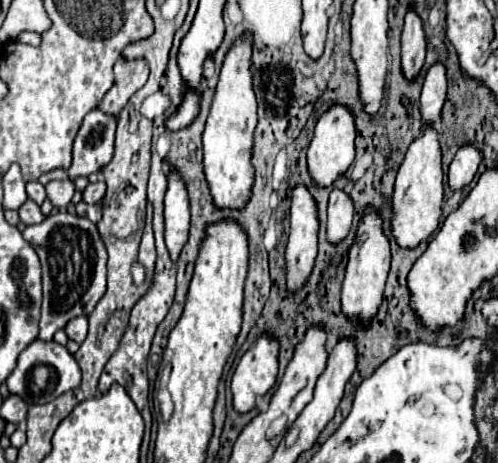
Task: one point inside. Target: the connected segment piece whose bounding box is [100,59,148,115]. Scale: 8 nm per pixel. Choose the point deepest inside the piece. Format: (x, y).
(131, 76)

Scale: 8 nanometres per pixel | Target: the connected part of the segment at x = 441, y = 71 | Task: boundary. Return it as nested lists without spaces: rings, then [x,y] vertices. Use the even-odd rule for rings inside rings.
[[[438,63],[428,69],[426,81],[422,87],[420,115],[424,125],[432,127],[436,121],[440,121],[444,99],[446,99],[446,69],[442,63]]]

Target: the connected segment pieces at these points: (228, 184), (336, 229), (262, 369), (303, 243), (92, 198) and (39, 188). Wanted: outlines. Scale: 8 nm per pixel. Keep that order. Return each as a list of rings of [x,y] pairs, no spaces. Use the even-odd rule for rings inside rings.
[[[244,35],[240,41],[242,43],[236,43],[224,59],[212,109],[202,135],[204,177],[208,181],[214,207],[218,209],[244,209],[250,201],[254,185],[252,143],[256,127],[256,97],[252,91],[252,75],[250,75],[252,37]]]
[[[332,189],[328,203],[328,227],[326,227],[328,243],[338,245],[348,235],[352,217],[354,217],[354,205],[350,197],[340,189]]]
[[[258,339],[240,359],[232,377],[232,401],[236,413],[248,413],[256,407],[256,397],[266,395],[276,383],[278,363],[276,347],[268,339]]]
[[[298,185],[292,191],[290,209],[290,237],[286,245],[286,289],[290,293],[300,291],[314,267],[316,239],[318,239],[318,215],[316,201],[306,187]]]
[[[98,181],[98,183],[88,183],[88,187],[82,191],[82,197],[86,203],[100,203],[104,193],[106,193],[106,183]]]
[[[30,181],[30,183],[26,185],[26,193],[28,193],[28,197],[30,197],[34,203],[38,203],[38,205],[42,205],[42,201],[46,199],[46,189],[44,189],[44,185],[38,183],[38,181]]]

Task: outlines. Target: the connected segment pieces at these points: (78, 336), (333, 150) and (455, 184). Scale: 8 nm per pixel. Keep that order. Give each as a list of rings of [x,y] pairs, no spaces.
[[[86,315],[74,317],[72,321],[68,321],[64,331],[66,331],[68,339],[72,339],[76,343],[82,343],[86,339],[86,333],[88,333],[88,319],[86,319]]]
[[[334,105],[318,119],[314,139],[312,139],[312,143],[308,147],[308,155],[306,155],[308,171],[318,187],[330,187],[336,179],[340,179],[348,171],[348,167],[354,161],[354,137],[356,137],[354,115],[346,107]]]
[[[462,147],[454,161],[450,163],[450,171],[448,171],[448,187],[452,191],[460,191],[462,187],[470,185],[476,171],[478,171],[478,165],[482,161],[482,155],[476,147]]]

